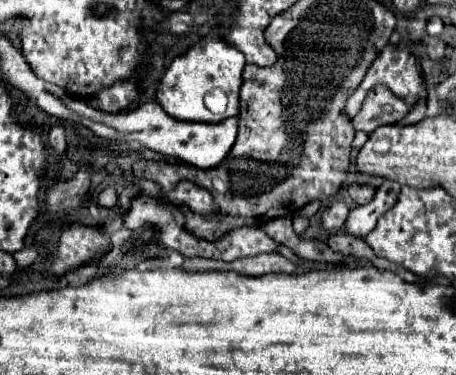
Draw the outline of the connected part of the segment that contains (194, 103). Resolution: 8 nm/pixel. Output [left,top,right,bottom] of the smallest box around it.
[157,27,243,123]

